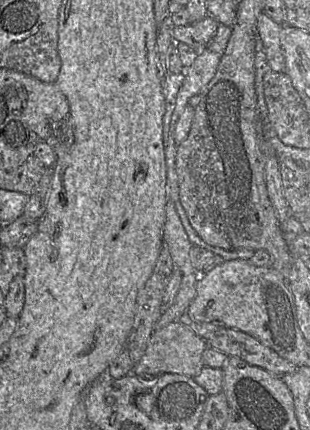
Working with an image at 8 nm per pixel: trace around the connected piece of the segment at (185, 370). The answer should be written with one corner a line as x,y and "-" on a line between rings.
181,320
174,321
162,328
154,330
144,355
134,365
132,373
139,375
172,373
187,375
193,378
197,376
205,366
203,362
203,352
207,346
207,341
199,337
189,326
184,324

